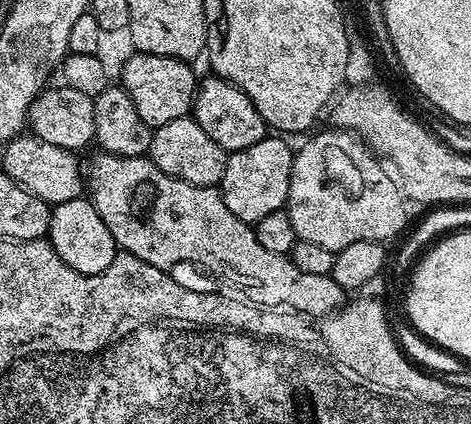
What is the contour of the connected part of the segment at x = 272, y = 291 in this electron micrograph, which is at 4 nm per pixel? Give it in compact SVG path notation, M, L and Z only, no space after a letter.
M98 152L90 166L88 162L88 197L96 212L100 212L104 224L108 224L108 232L112 232L119 251L136 256L156 268L170 272L178 261L195 262L234 286L233 293L253 305L289 308L303 316L333 315L347 301L347 291L342 290L329 274L312 276L312 272L300 272L287 255L268 252L268 248L258 242L254 226L228 212L228 204L224 204L221 193L215 187L193 186L184 180L176 180L168 176L168 172L160 172L149 157L117 158L114 154Z

